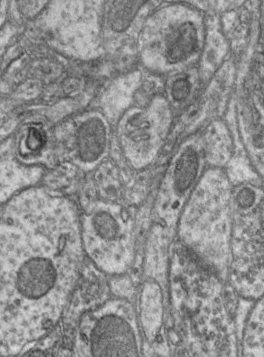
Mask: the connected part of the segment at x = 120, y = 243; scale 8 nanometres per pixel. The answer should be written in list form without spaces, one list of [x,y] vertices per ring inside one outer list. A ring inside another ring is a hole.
[[[98,198],[81,213],[81,237],[85,254],[107,276],[126,274],[133,266],[136,255],[134,214],[137,207],[123,201],[108,202]]]

